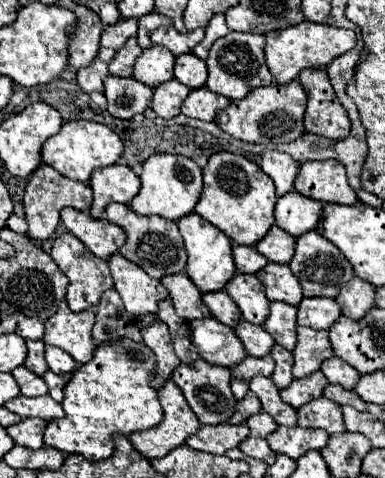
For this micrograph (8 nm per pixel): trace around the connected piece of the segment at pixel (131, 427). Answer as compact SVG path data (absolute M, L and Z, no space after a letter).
M130 338L100 344L94 358L80 366L66 384L62 402L66 416L48 422L44 444L58 448L64 454L82 454L86 460L98 462L114 452L114 432L128 436L138 430L158 426L164 412L156 398L156 390L150 386L152 372L154 352L150 352L146 344Z

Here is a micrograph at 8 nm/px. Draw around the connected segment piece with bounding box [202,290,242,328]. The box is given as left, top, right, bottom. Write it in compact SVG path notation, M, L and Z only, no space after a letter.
M224 290L204 294L202 300L204 300L204 304L210 308L212 316L214 316L218 322L222 322L222 324L226 324L226 326L230 326L230 328L236 328L238 322L242 320L242 316L240 316L240 312L238 312L238 306L230 300L230 296L228 296Z

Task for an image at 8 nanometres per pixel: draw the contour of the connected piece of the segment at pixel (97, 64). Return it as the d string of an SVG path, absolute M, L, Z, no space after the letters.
M100 48L96 60L86 66L86 68L80 68L78 70L78 86L90 94L90 92L102 92L104 90L104 78L108 76L108 62L112 60L114 56L114 50L112 48Z

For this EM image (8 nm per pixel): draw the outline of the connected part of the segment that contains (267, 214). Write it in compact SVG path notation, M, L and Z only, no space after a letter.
M218 152L210 156L204 172L204 192L196 204L196 214L220 228L234 244L256 244L274 224L274 182L262 168L244 156Z

